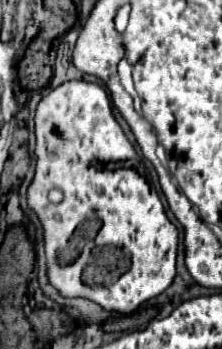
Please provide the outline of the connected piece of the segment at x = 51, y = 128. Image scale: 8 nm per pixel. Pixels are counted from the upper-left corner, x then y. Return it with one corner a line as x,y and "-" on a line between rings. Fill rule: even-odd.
89,81
61,83
39,101
35,109
35,135
37,177
33,177
29,185
31,193
27,189
27,205
39,217
43,227
49,283
63,297
83,297
101,305
105,311
117,313
133,313
141,303
163,293
175,277
175,257
179,243
177,227
167,219
163,203
155,189
137,173
135,165
131,163
137,159
137,151
125,137
121,125
115,121
105,89
-
51,187
63,189
63,203
55,205
47,199

